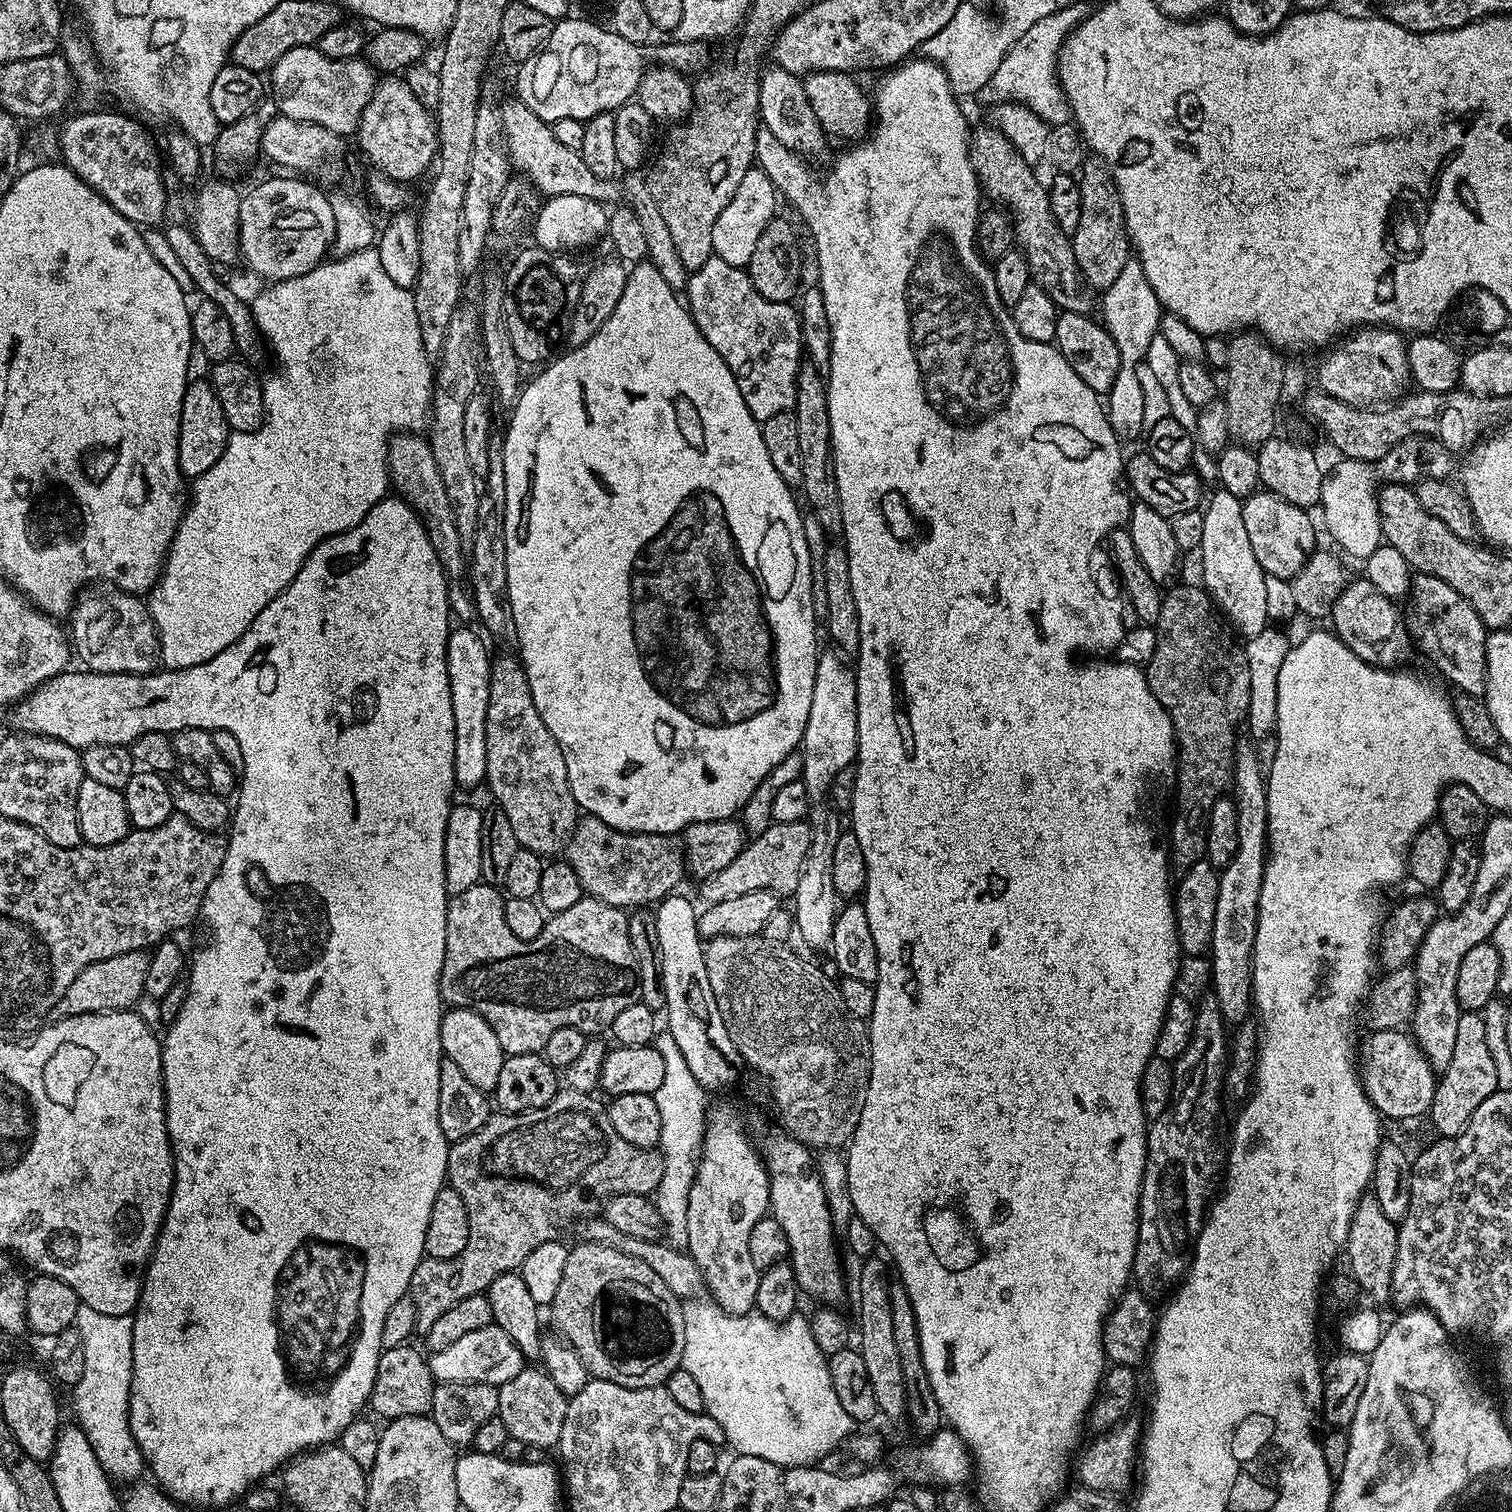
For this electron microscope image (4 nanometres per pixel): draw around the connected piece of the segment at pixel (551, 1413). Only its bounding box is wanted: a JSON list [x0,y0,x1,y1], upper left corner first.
[496,1366,568,1449]

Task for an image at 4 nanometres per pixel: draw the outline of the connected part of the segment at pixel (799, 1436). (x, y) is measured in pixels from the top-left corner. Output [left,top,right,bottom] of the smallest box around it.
[680,1302,854,1468]

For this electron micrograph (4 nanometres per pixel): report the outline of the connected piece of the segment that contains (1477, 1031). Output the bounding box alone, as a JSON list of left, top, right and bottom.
[1430,1011,1498,1137]

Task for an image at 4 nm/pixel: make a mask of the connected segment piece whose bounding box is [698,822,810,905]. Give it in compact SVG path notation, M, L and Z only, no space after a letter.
M772 823L761 836L749 839L745 843L744 849L740 851L738 858L734 858L734 862L730 862L730 866L699 881L698 887L700 896L704 899L703 903L709 905L728 902L730 898L738 898L738 894L750 894L750 890L759 888L769 888L777 894L795 893L800 867L809 846L810 830L807 823Z

